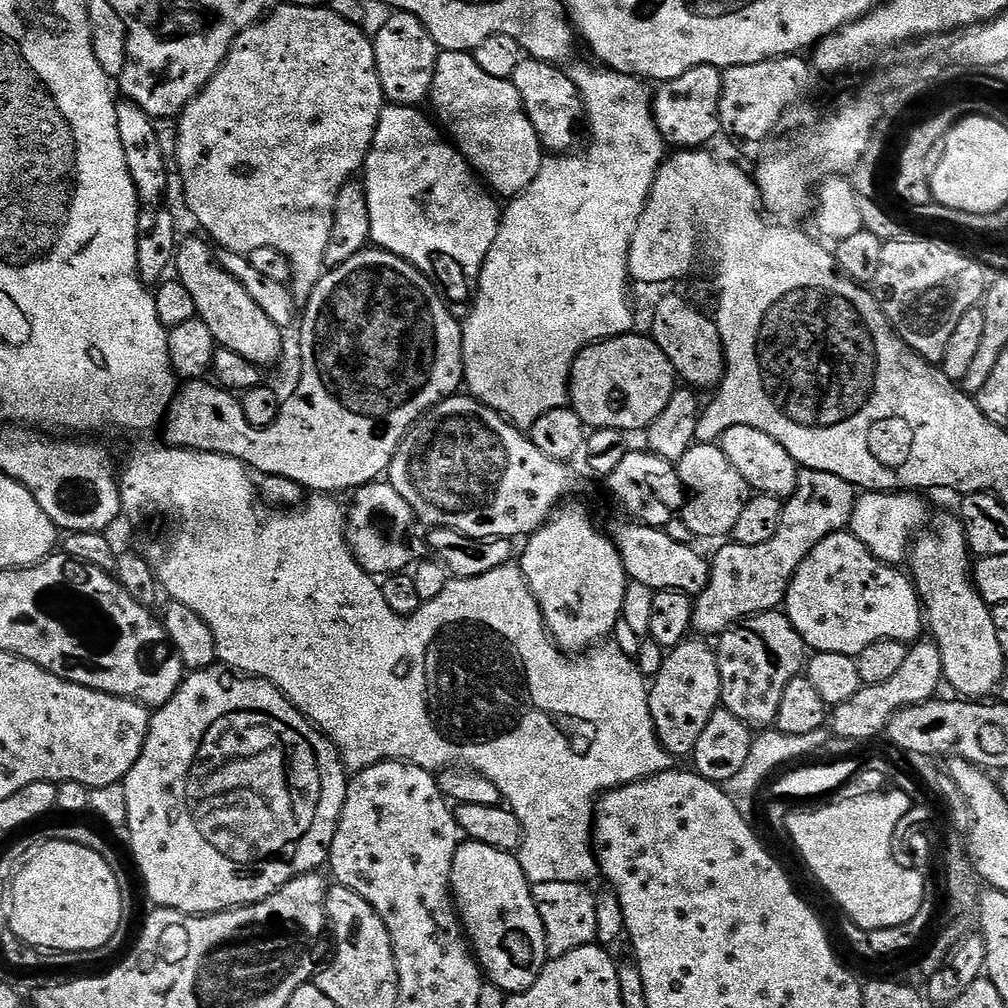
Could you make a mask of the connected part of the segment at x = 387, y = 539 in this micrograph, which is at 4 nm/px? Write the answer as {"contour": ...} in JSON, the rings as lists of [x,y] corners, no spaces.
{"contour":[[[373,482],[357,489],[354,493],[354,504],[349,507],[346,516],[345,536],[348,547],[356,561],[375,576],[389,576],[403,571],[402,565],[409,567],[416,559],[423,557],[426,552],[426,542],[419,536],[420,530],[415,512],[408,502],[387,482]]]}

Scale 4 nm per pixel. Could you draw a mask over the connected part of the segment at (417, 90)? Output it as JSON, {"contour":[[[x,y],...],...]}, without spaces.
{"contour":[[[393,11],[390,22],[378,30],[374,38],[376,45],[376,69],[382,82],[385,101],[389,105],[401,104],[407,108],[420,106],[431,97],[436,59],[441,49],[436,47],[434,38],[422,26],[422,22],[409,12]]]}

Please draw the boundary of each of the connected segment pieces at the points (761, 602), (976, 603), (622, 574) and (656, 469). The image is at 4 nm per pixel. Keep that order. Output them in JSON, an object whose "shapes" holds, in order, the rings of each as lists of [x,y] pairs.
{"shapes":[[[[822,470],[801,471],[798,478],[798,486],[794,494],[784,501],[782,510],[782,526],[778,526],[778,534],[770,538],[770,542],[762,542],[762,546],[742,546],[735,542],[728,542],[725,548],[716,552],[716,557],[711,557],[708,569],[708,581],[699,596],[694,600],[694,618],[692,619],[693,629],[701,637],[718,638],[729,628],[735,628],[737,624],[749,620],[751,616],[757,616],[763,612],[775,612],[783,605],[790,582],[802,566],[806,554],[835,532],[843,532],[852,523],[852,511],[856,505],[857,489],[852,487],[850,482],[838,478],[838,474],[830,474]]],[[[959,515],[935,517],[916,537],[910,549],[910,564],[911,560],[910,579],[926,613],[927,631],[942,654],[947,687],[952,687],[957,697],[977,702],[991,697],[988,695],[993,695],[1006,679],[1006,657],[998,646],[992,608],[980,597],[974,583],[974,564]]],[[[561,503],[537,532],[527,537],[524,557],[519,557],[518,567],[540,604],[548,635],[556,641],[556,647],[565,654],[580,654],[607,641],[616,631],[617,622],[625,615],[624,602],[629,599],[629,578],[615,543],[596,529],[592,516],[584,504]]],[[[629,450],[626,458],[606,478],[610,491],[616,500],[629,512],[631,519],[637,524],[649,524],[651,528],[664,528],[683,509],[686,493],[683,487],[675,486],[668,479],[674,476],[673,461],[656,456],[647,450]]]]}

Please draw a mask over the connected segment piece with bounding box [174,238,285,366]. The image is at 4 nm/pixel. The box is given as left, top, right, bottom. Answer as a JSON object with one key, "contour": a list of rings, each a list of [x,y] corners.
{"contour":[[[207,239],[188,240],[176,249],[174,261],[175,279],[186,286],[186,291],[194,294],[196,315],[206,326],[210,326],[210,334],[214,334],[217,345],[226,350],[234,350],[234,354],[242,354],[246,362],[254,362],[261,366],[272,364],[284,352],[285,333],[270,318],[266,318],[266,310],[246,294],[242,282],[233,278],[219,262],[213,245]]]}

